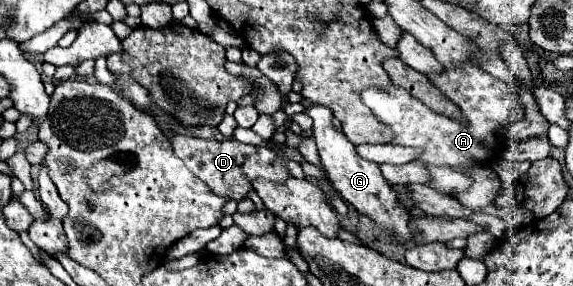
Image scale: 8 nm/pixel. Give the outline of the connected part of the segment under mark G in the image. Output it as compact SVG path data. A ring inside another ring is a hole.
M310 105L310 107L306 107L304 113L314 119L314 141L316 141L322 165L326 167L328 177L330 177L334 189L340 193L340 197L344 201L352 203L360 213L372 217L380 227L390 229L400 239L400 243L410 243L412 241L412 233L408 229L410 215L402 205L398 205L396 193L392 191L388 181L384 181L380 167L372 161L362 159L356 153L356 145L352 145L346 139L346 135L336 129L332 109L328 109L324 105Z

